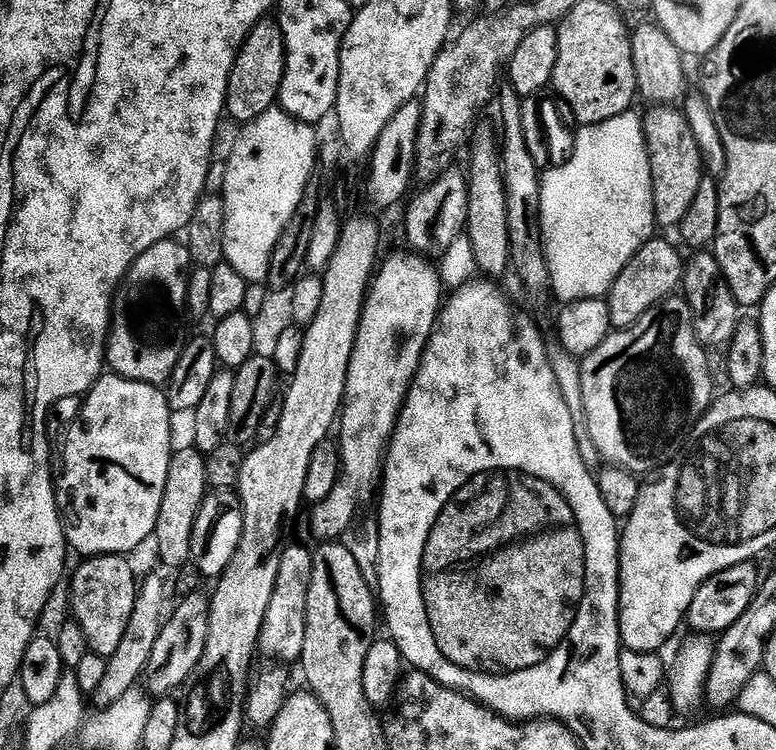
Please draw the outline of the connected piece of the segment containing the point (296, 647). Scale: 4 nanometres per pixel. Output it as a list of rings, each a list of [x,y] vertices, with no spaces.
[[[288,545],[281,551],[280,570],[260,634],[259,651],[282,662],[297,663],[304,653],[308,603],[312,599],[315,555],[302,546]]]

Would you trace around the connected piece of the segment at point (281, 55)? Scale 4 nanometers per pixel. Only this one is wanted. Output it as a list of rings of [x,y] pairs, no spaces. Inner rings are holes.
[[[254,30],[243,46],[237,52],[235,66],[232,68],[228,80],[227,102],[225,109],[227,115],[232,116],[238,124],[252,122],[262,113],[273,109],[279,99],[279,88],[283,81],[286,66],[285,36],[282,31],[260,32]]]

